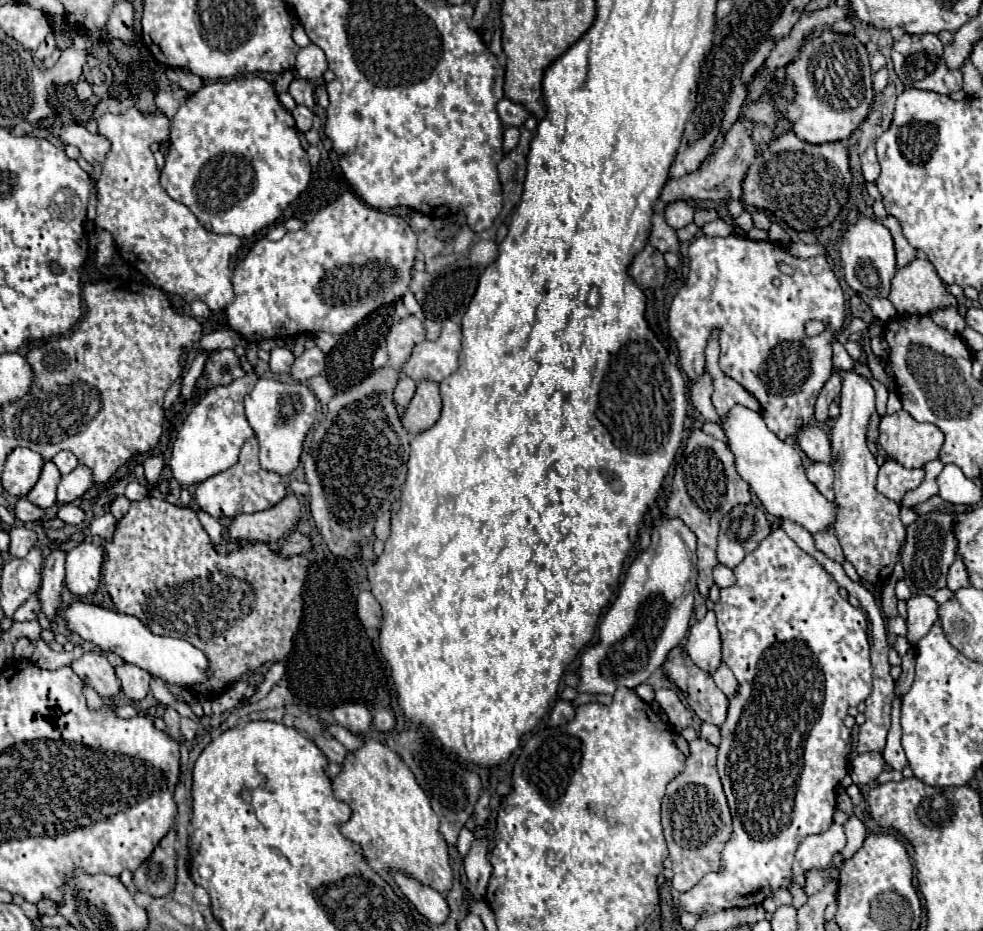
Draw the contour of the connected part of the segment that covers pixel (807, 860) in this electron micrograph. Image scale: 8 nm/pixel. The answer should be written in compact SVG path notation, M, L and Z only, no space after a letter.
M836 823L824 833L806 837L796 851L796 859L792 865L794 879L800 885L804 885L804 871L828 867L832 855L842 851L844 845L846 845L844 829L842 829L842 825L836 825Z

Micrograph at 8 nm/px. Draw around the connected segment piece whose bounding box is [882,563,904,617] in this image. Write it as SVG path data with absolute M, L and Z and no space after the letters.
M898 563L896 569L894 569L894 573L892 573L892 577L890 577L890 579L886 581L886 585L882 587L882 613L884 613L886 617L896 617L896 603L898 603L898 599L896 599L894 589L896 589L896 583L898 583L902 577L904 577L904 571L902 571L902 565Z

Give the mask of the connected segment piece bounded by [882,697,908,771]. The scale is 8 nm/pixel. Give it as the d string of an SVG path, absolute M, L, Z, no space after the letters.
M894 697L892 701L892 727L888 731L888 743L886 743L886 749L884 749L884 761L896 769L896 771L902 771L906 767L906 755L902 751L902 745L900 745L900 735L902 735L902 729L900 729L900 701L898 697Z

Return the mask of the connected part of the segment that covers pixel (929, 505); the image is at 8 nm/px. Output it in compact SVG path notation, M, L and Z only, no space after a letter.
M935 495L925 502L918 504L913 507L914 510L920 515L926 515L934 510L942 512L952 511L966 511L967 506L964 505L952 505L951 503L945 502L939 495Z

